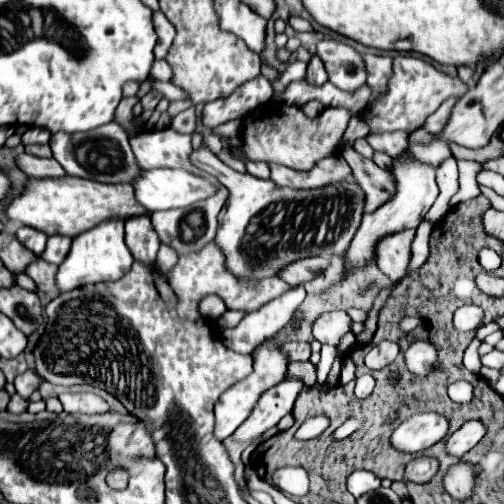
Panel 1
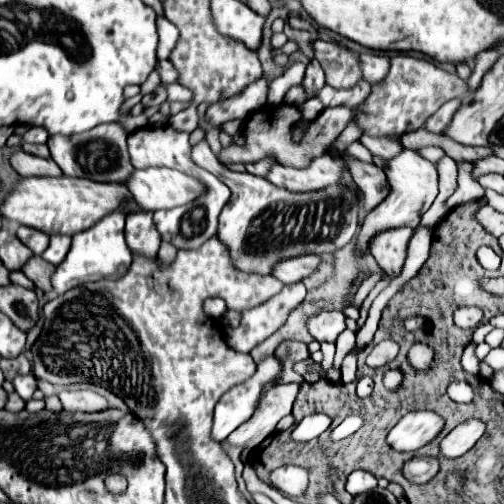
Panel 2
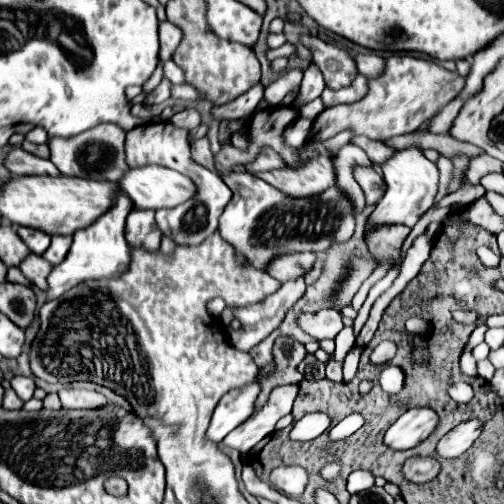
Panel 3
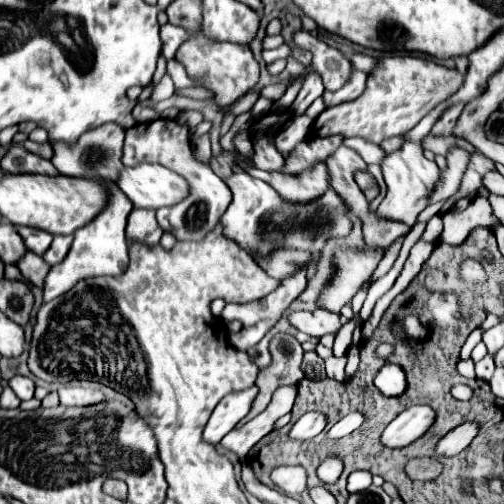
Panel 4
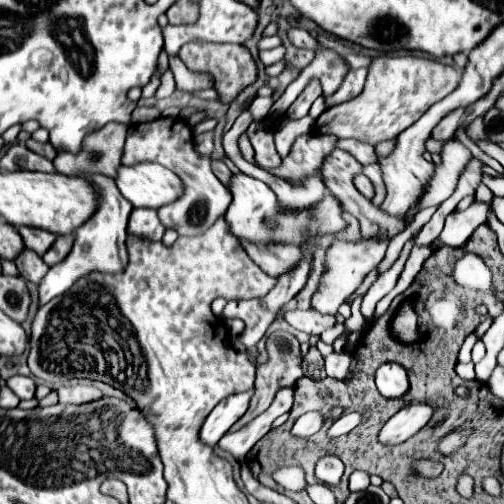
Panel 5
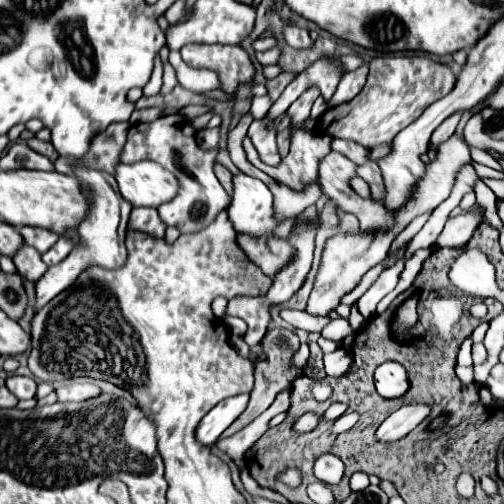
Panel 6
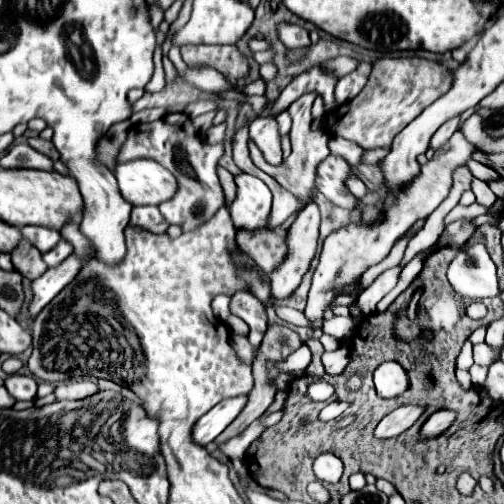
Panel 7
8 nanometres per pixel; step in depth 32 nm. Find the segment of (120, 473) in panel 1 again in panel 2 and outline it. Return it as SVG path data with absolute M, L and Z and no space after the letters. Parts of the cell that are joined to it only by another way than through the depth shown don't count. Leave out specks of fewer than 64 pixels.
M110 474L106 478L106 486L110 492L124 492L126 490L126 476L124 474Z

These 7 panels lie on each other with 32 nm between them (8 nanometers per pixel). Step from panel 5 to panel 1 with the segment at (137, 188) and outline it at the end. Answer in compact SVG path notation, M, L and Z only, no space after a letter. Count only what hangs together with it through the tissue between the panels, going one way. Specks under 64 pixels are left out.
M144 170L142 176L138 180L134 180L134 190L136 190L136 198L138 202L148 210L148 212L156 212L156 210L172 210L172 208L186 208L192 206L200 200L210 198L218 188L208 182L202 176L194 176L188 170Z

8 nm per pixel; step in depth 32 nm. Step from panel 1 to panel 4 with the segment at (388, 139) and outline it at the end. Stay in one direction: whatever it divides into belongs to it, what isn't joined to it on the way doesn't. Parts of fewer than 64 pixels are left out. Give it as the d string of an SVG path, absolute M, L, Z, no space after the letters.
M364 138L346 140L344 144L346 144L346 146L356 148L356 150L358 150L358 152L364 156L364 160L366 160L368 164L380 164L380 162L386 158L386 152L380 148L380 144L368 142L368 140L364 140Z

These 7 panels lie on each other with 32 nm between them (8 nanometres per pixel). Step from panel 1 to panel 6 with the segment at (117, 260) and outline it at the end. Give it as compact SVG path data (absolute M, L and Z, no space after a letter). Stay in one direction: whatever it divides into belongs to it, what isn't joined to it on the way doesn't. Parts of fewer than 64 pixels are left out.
M82 164L76 166L74 174L76 174L76 178L80 178L82 186L86 188L86 192L90 196L90 202L92 202L90 216L76 228L80 242L74 246L70 256L66 256L60 264L50 266L48 272L36 282L36 310L40 310L44 304L48 304L54 296L64 292L66 288L70 288L74 284L76 276L80 276L88 268L100 266L100 268L116 270L116 268L122 268L126 262L124 238L126 238L126 226L128 226L128 216L130 216L132 204L120 196L114 176L100 172L100 170L90 170Z

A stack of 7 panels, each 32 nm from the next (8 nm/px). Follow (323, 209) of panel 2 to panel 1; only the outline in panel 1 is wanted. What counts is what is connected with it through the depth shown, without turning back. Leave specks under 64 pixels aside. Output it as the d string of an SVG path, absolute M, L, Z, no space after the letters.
M206 146L194 150L190 154L190 162L214 176L222 186L228 188L230 196L224 208L218 214L218 232L214 244L226 258L226 268L240 280L258 282L268 276L278 276L282 268L292 264L294 260L310 258L310 256L340 256L346 252L348 244L352 242L364 212L364 190L356 184L354 178L346 178L336 184L328 184L324 188L314 190L296 190L296 188L282 188L276 186L272 180L260 180L250 174L240 174L226 166L216 154L212 154Z

